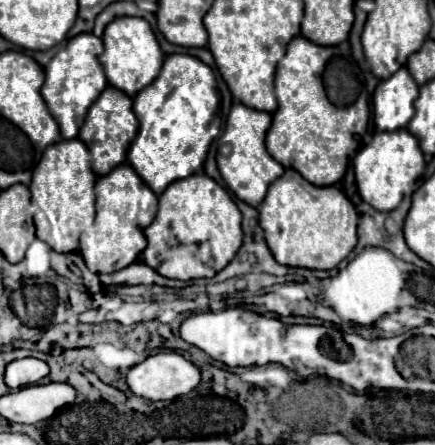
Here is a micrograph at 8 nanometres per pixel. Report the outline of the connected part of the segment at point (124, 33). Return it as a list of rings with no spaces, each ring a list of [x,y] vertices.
[[[141,17],[113,19],[105,29],[103,43],[105,43],[105,51],[99,57],[99,61],[105,69],[105,75],[107,75],[107,81],[111,87],[125,91],[129,97],[135,97],[137,91],[141,91],[141,87],[147,87],[159,75],[161,63],[165,57],[155,39],[155,33],[151,31],[151,25],[145,19],[141,19]]]

